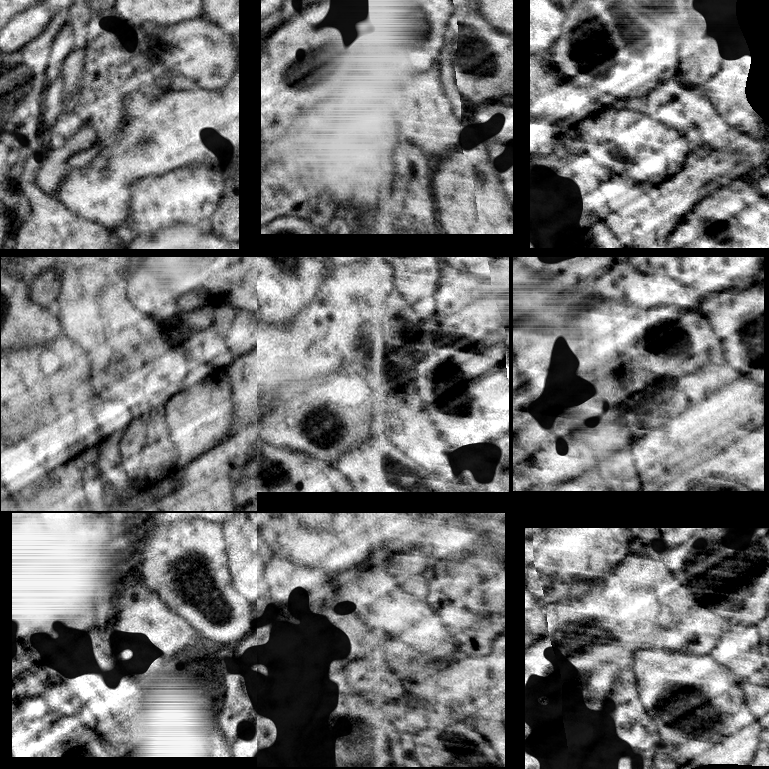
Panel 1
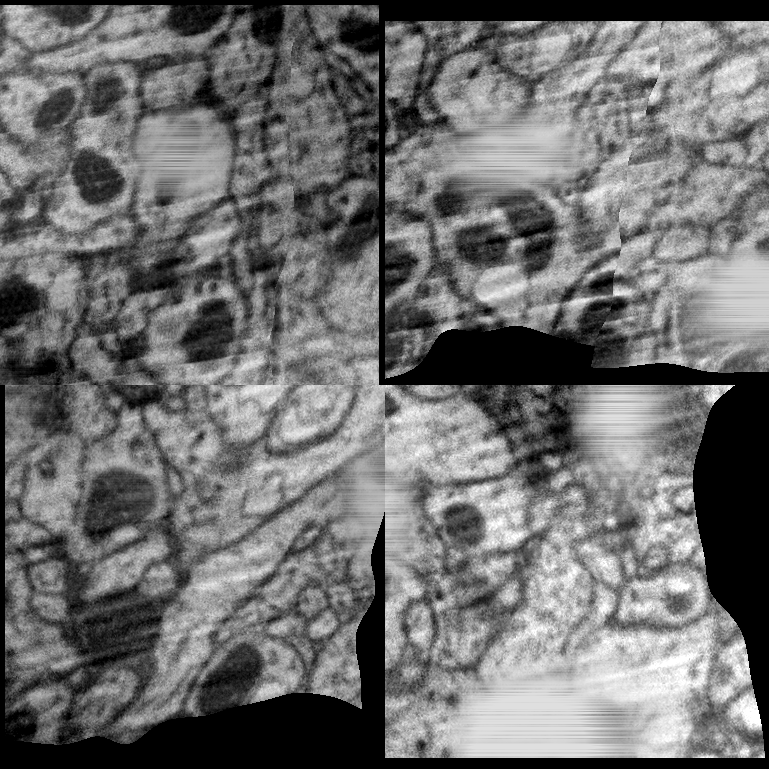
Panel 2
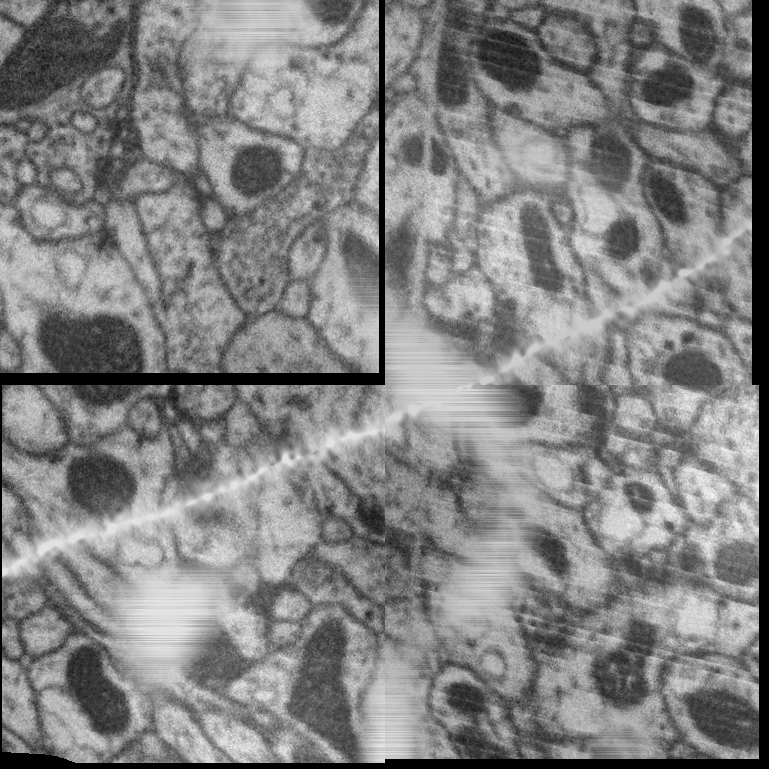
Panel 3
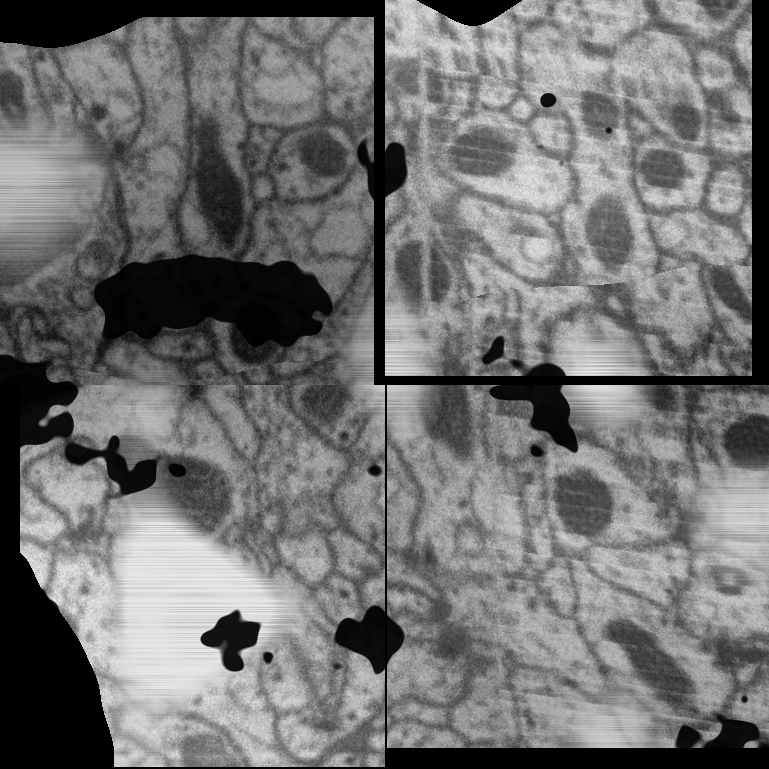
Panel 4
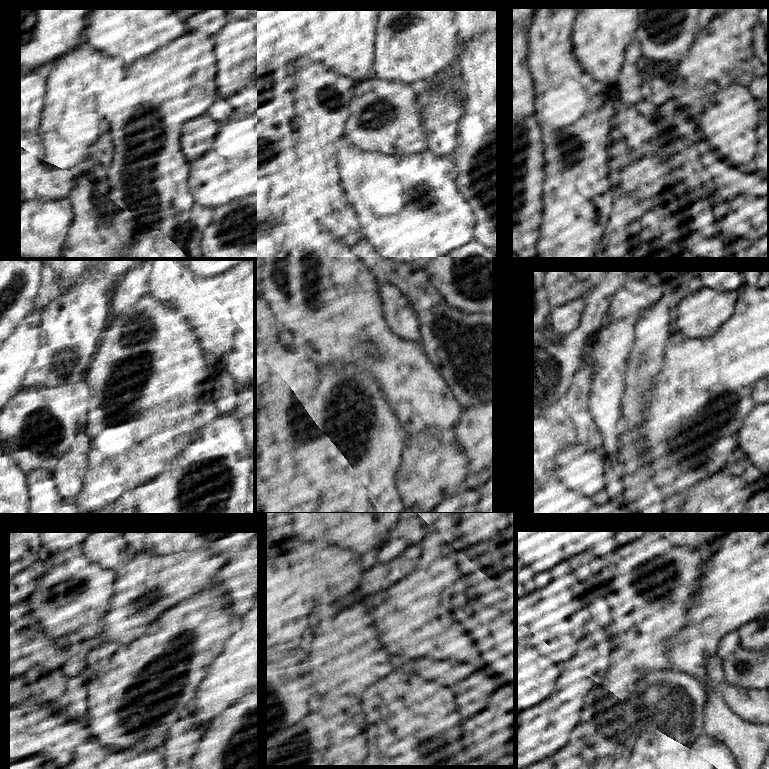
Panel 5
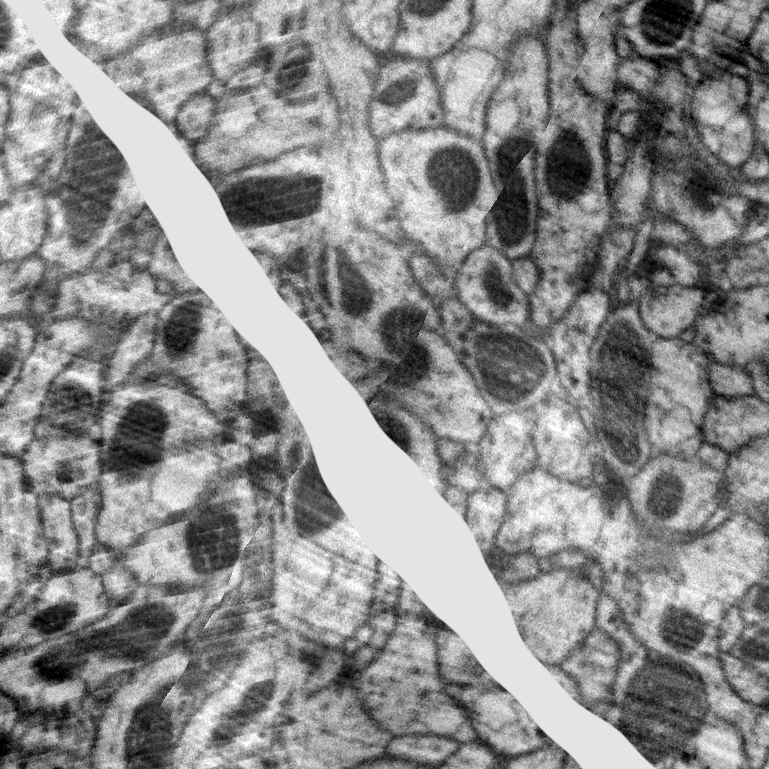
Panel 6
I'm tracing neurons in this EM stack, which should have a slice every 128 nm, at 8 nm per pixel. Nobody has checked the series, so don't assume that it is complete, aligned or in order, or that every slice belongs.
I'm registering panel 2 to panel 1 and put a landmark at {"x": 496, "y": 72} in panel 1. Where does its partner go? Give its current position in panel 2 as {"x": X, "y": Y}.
{"x": 170, "y": 32}

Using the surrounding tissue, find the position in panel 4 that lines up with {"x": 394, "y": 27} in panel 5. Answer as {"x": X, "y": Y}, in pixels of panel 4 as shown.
{"x": 311, "y": 76}

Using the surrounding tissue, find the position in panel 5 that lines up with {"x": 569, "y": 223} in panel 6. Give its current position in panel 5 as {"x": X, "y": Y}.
{"x": 568, "y": 221}

